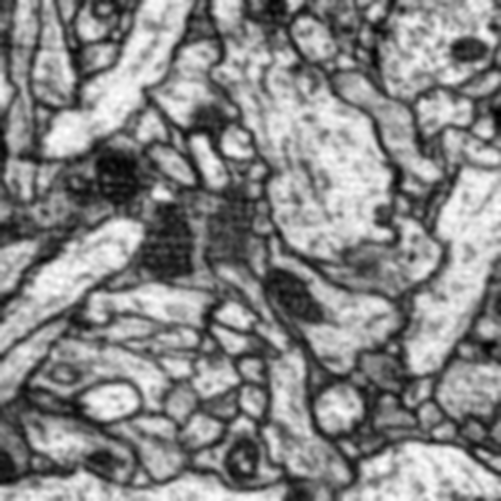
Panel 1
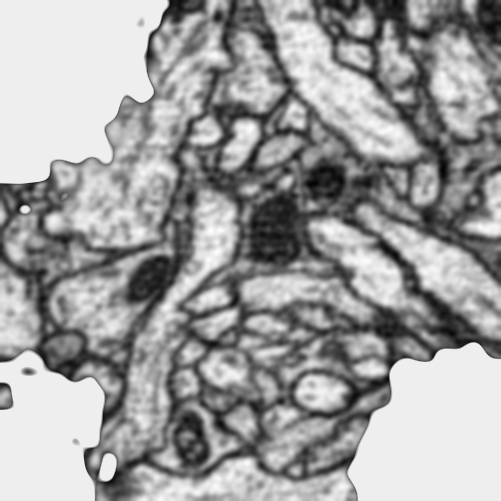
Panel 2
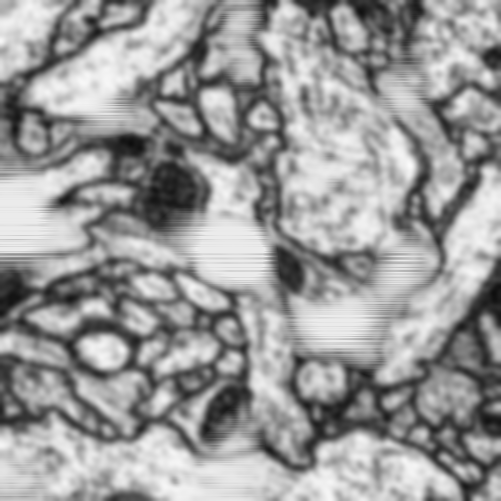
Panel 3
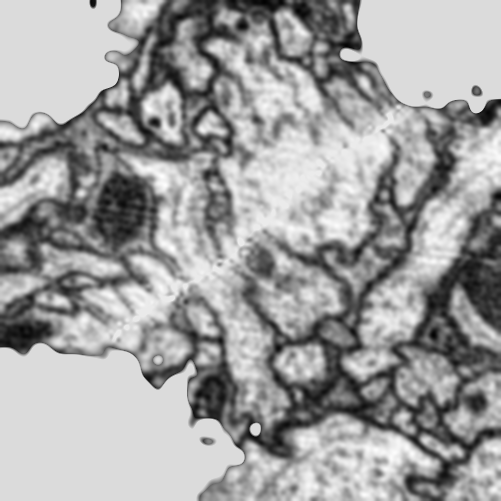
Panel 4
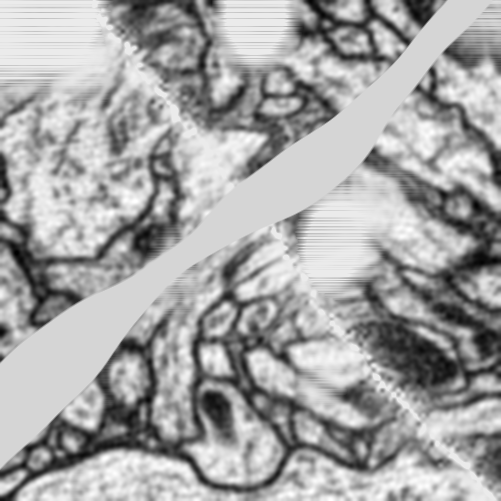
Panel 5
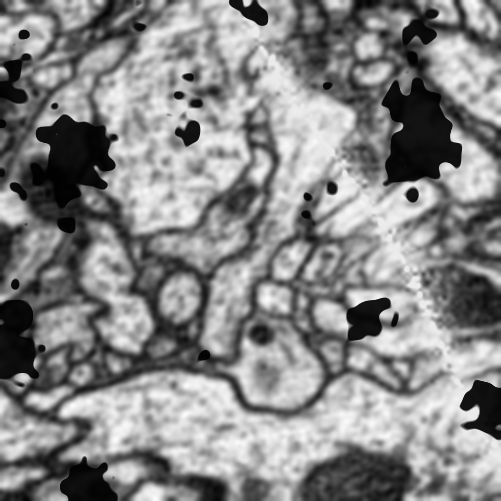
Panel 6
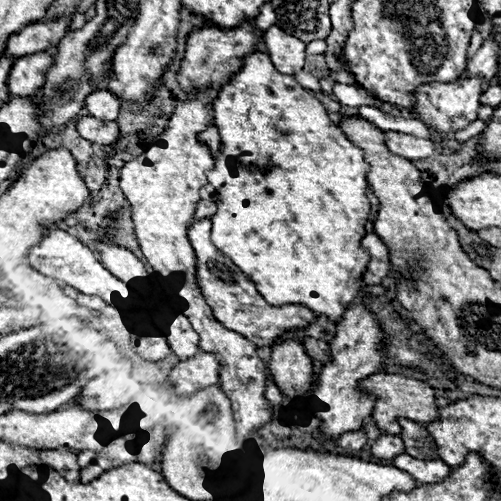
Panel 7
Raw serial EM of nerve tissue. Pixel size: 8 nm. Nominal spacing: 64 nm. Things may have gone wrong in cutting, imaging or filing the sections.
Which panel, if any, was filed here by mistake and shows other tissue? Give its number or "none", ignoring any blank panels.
none

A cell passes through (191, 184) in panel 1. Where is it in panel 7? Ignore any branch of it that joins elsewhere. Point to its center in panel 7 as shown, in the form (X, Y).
(95, 131)

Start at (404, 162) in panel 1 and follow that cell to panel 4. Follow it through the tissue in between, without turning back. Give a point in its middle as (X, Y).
(418, 162)

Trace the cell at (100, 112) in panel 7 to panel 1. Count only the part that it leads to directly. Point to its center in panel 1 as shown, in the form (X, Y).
(152, 128)

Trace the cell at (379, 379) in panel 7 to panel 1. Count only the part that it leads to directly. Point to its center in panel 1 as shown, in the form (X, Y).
(466, 389)

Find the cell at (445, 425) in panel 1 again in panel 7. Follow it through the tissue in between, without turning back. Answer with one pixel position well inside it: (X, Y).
(388, 447)

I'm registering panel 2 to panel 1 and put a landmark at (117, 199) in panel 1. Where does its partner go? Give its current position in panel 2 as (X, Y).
(325, 191)

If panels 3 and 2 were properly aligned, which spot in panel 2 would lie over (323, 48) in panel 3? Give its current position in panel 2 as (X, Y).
(156, 53)

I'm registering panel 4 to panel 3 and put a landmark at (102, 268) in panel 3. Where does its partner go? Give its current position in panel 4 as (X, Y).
(59, 285)

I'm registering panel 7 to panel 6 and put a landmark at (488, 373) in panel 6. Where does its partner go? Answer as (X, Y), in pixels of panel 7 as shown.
(5, 444)

